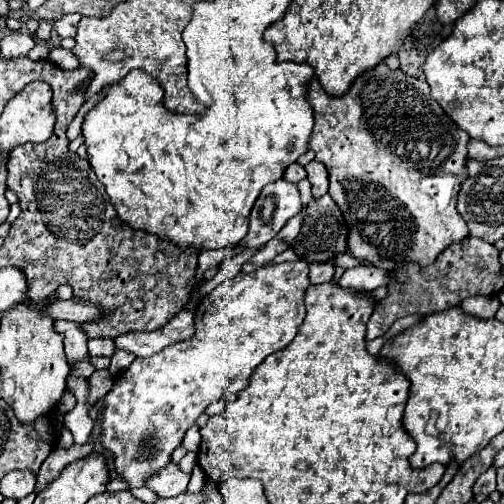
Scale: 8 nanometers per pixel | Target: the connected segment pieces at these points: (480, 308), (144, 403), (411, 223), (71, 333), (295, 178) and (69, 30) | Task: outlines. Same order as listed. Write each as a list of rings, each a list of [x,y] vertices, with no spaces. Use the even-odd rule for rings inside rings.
[[[488,295],[488,297],[468,297],[466,301],[462,301],[458,305],[464,313],[472,315],[472,317],[478,317],[478,319],[492,319],[500,307],[500,301],[494,297],[494,295]]]
[[[306,261],[264,265],[252,273],[238,273],[234,279],[220,283],[206,299],[196,307],[194,335],[186,341],[170,345],[166,351],[152,357],[138,357],[124,373],[114,381],[114,387],[96,403],[102,405],[102,431],[100,443],[116,455],[114,465],[118,475],[138,489],[146,485],[146,477],[158,473],[172,461],[174,449],[182,443],[186,429],[206,411],[212,401],[222,399],[226,393],[240,393],[248,383],[254,369],[274,351],[284,349],[298,333],[304,321],[304,293],[308,289],[308,265]]]
[[[380,63],[378,67],[374,67],[372,71],[368,71],[366,75],[358,77],[354,81],[354,85],[350,87],[350,91],[344,97],[330,97],[322,85],[318,85],[318,79],[314,77],[310,81],[310,105],[314,109],[314,129],[310,135],[310,149],[316,153],[316,161],[324,163],[330,175],[330,197],[334,197],[334,203],[342,209],[344,221],[348,225],[348,253],[354,255],[360,261],[372,263],[376,267],[382,267],[386,271],[392,271],[394,267],[398,269],[398,265],[408,265],[408,263],[416,263],[420,267],[432,265],[438,257],[438,253],[442,253],[448,245],[452,243],[462,243],[464,237],[468,235],[468,227],[466,221],[458,215],[456,211],[456,195],[460,189],[460,183],[466,179],[466,157],[468,157],[468,133],[458,129],[458,125],[454,121],[450,121],[450,117],[446,117],[446,113],[442,111],[442,107],[432,99],[430,95],[430,87],[426,81],[414,79],[404,75],[402,71],[390,71],[384,63]]]
[[[56,321],[54,329],[64,335],[64,349],[66,349],[66,359],[70,365],[74,365],[74,361],[82,361],[88,355],[88,337],[82,333],[78,323],[72,321]]]
[[[292,163],[292,165],[284,171],[284,179],[290,181],[290,183],[298,183],[298,181],[304,179],[304,177],[306,177],[306,171],[304,171],[304,167],[300,167],[298,163]]]
[[[72,13],[72,15],[64,15],[60,17],[58,21],[54,21],[54,29],[60,37],[74,37],[76,35],[76,25],[82,17],[78,13]]]

